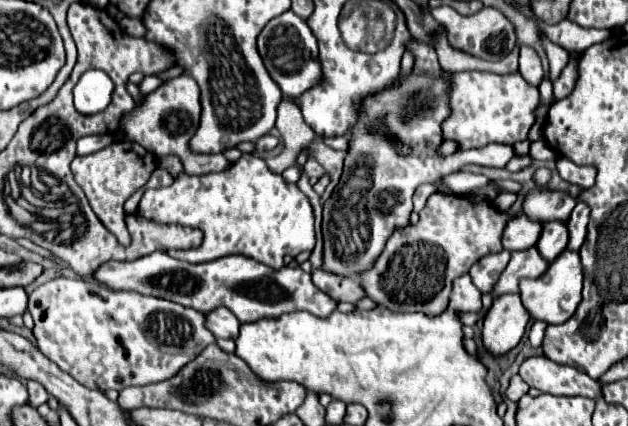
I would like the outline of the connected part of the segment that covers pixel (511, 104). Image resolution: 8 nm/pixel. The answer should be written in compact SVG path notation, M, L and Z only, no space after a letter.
M446 72L446 80L450 116L442 122L442 138L456 140L458 150L482 148L492 142L514 144L528 138L540 96L538 88L530 86L520 72L506 76L492 72Z

